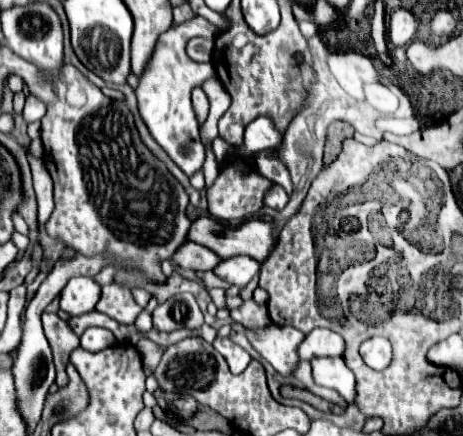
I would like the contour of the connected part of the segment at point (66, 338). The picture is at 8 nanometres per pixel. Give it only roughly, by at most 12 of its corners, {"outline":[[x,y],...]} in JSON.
{"outline":[[43,312],[43,332],[53,350],[57,386],[79,336],[57,314]]}

